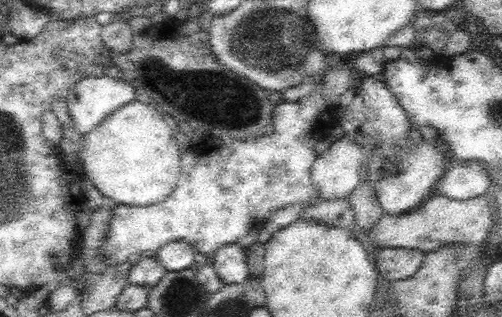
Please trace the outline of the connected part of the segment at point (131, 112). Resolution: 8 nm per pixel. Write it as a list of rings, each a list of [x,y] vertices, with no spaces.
[[[136,100],[120,107],[102,120],[93,131],[84,134],[82,143],[84,147],[76,157],[79,161],[79,171],[92,180],[102,195],[113,199],[117,205],[122,203],[124,206],[147,207],[168,197],[178,183],[180,175],[178,143],[174,141],[174,133],[166,125],[162,113],[150,107],[148,103]]]

